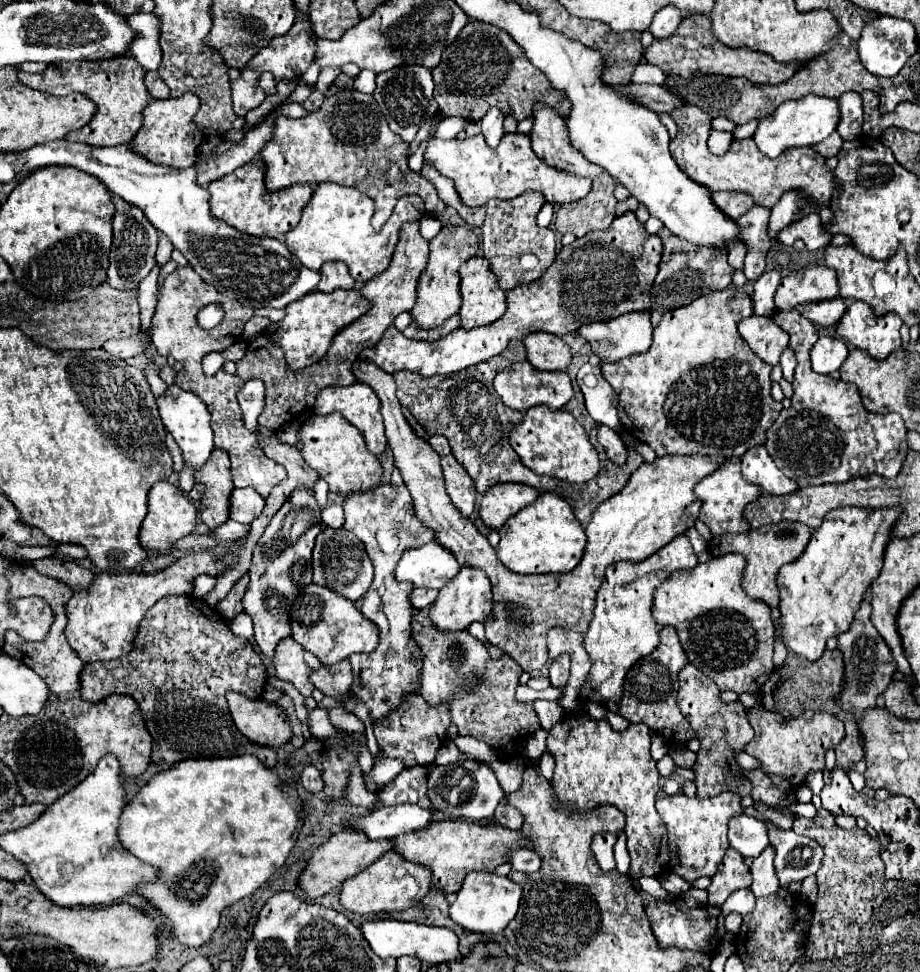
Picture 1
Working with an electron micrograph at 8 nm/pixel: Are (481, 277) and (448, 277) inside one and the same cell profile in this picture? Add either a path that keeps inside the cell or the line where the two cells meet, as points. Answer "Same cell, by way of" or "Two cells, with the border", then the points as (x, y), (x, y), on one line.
Two cells, with the border (458, 315), (458, 309), (462, 304), (459, 268), (469, 258), (481, 254)

